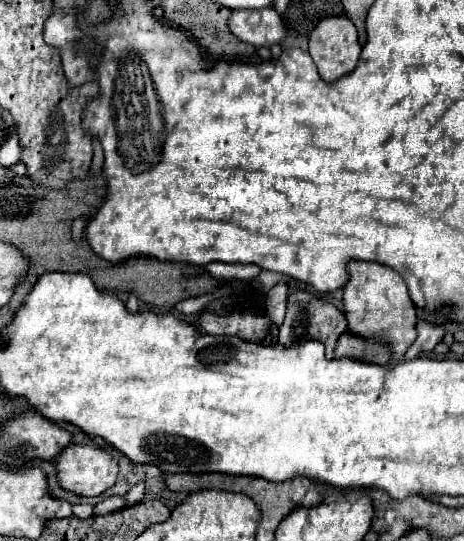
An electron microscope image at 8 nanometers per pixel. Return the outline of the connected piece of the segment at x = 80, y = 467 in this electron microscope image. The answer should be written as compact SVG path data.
M69 445L57 459L61 487L83 497L95 497L113 487L117 469L113 455L93 445Z

